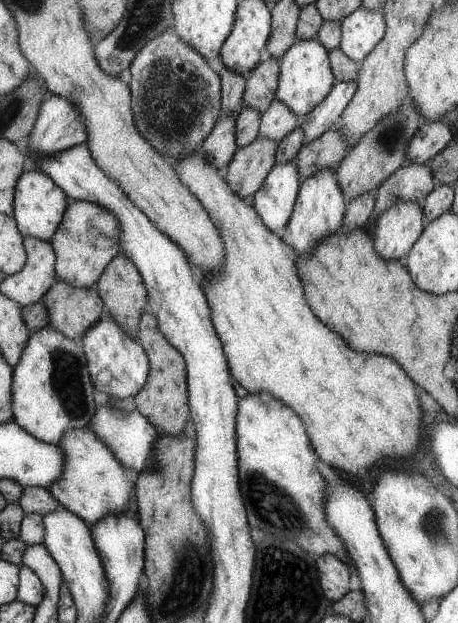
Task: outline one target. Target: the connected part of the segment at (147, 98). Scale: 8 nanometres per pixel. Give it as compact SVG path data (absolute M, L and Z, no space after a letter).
M174 28L146 43L129 67L134 122L151 147L171 162L199 151L222 117L222 80Z

